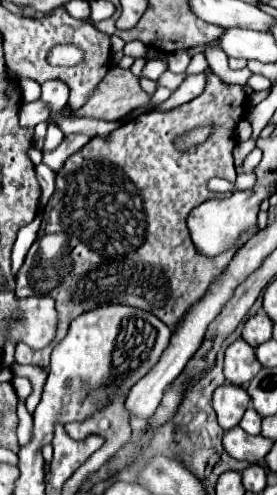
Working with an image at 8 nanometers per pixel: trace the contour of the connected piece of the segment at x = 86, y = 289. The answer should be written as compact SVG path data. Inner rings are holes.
M210 69L206 71L206 75L208 83L200 97L170 111L154 109L146 115L122 123L108 137L90 139L80 151L68 157L56 173L56 191L50 197L48 223L44 227L44 235L34 241L22 269L16 275L16 297L54 297L58 309L58 335L44 351L34 351L26 343L18 343L16 363L48 367L50 353L64 339L70 321L96 305L122 303L138 307L154 313L168 327L172 327L178 323L184 311L206 293L210 279L230 263L234 255L230 251L214 259L200 257L186 227L186 217L196 205L200 205L206 199L224 199L232 195L210 191L208 181L212 177L226 177L230 181L236 181L232 156L232 150L236 145L234 129L242 119L242 113L246 113L248 109L248 97L244 95L242 85L226 85ZM210 121L218 127L212 139L208 139L198 149L190 149L188 153L184 153L184 163L178 163L182 153L176 151L172 139L186 133L188 127L206 125Z

